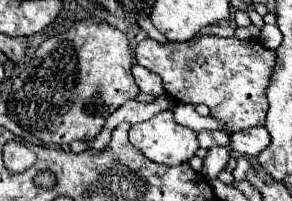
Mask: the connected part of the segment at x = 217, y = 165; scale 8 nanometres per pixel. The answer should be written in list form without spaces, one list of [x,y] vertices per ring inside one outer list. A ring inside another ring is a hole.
[[[214,146],[208,150],[208,156],[204,158],[204,164],[202,164],[202,174],[208,178],[208,180],[214,180],[228,164],[230,156],[228,156],[228,148],[222,148],[222,146]]]

